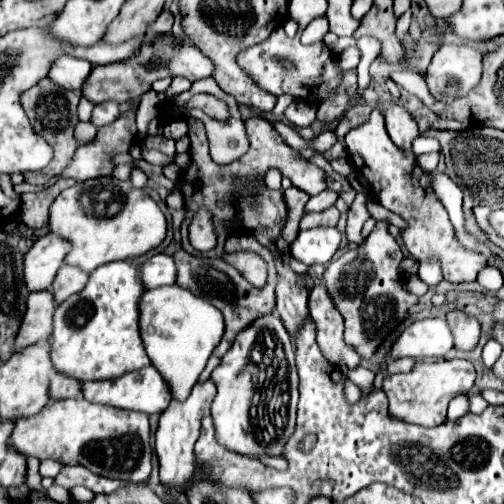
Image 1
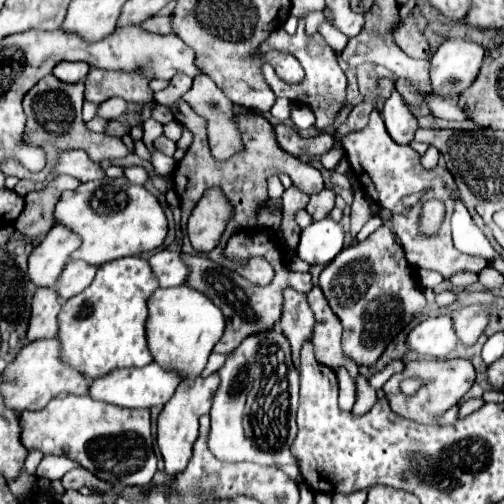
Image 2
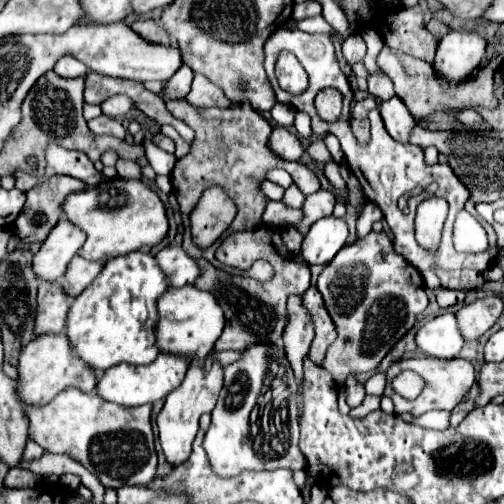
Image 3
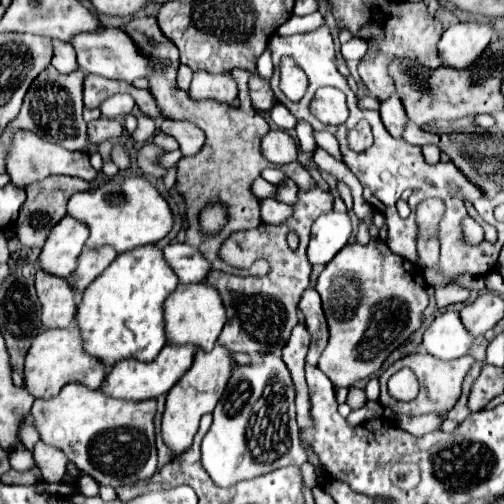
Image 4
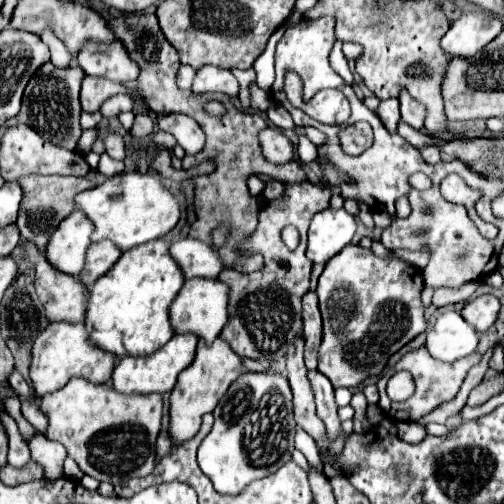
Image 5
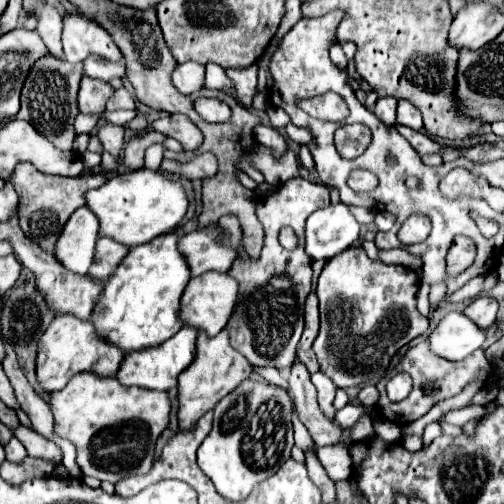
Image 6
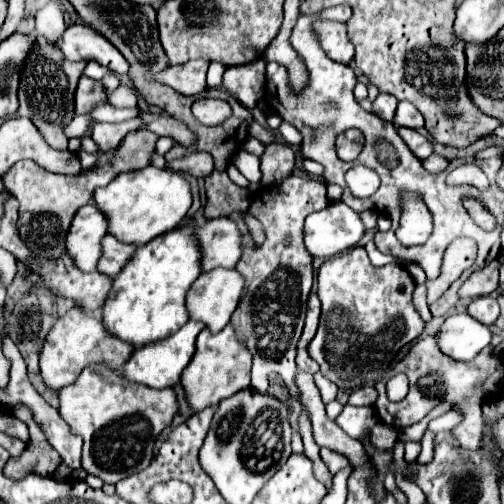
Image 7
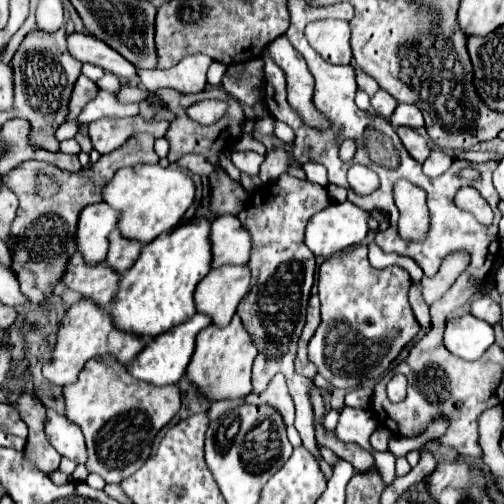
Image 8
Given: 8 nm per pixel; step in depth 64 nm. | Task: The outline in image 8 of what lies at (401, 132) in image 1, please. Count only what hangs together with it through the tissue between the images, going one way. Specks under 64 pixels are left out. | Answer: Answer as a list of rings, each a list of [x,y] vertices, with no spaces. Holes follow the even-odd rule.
[[[378,90],[376,96],[372,98],[372,108],[384,118],[390,118],[396,106],[398,106],[398,102],[392,100],[392,96],[388,96],[388,92],[384,92],[384,90]]]

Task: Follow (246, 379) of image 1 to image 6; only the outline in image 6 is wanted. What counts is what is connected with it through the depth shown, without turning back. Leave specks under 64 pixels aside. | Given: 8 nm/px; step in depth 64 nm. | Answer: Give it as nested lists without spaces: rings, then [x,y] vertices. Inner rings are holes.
[[[244,380],[214,408],[214,426],[198,448],[198,466],[214,482],[218,494],[238,502],[246,500],[252,488],[272,476],[290,458],[292,402],[290,394],[266,380]]]

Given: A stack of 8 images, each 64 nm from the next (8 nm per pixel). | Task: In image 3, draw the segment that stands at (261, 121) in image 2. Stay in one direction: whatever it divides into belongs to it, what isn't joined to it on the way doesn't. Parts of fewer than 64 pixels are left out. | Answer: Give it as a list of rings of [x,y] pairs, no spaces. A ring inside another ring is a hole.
[[[168,100],[166,108],[170,110],[172,116],[176,116],[178,120],[186,122],[194,132],[196,138],[192,142],[190,152],[180,158],[172,170],[172,186],[174,186],[174,196],[180,204],[180,214],[182,214],[182,222],[184,222],[184,244],[182,248],[190,252],[192,258],[204,258],[208,262],[212,262],[214,266],[230,272],[230,274],[240,274],[240,276],[248,276],[260,282],[266,282],[274,276],[274,268],[265,260],[257,260],[248,268],[248,270],[236,270],[236,268],[228,268],[224,264],[220,264],[216,260],[216,248],[222,244],[222,240],[226,236],[230,236],[232,232],[238,230],[254,230],[262,224],[262,214],[264,208],[268,204],[264,192],[260,190],[260,184],[266,180],[268,170],[272,168],[284,168],[288,170],[288,174],[292,176],[294,184],[302,190],[302,194],[312,194],[316,190],[320,190],[320,180],[318,176],[304,166],[302,162],[288,162],[280,156],[276,156],[270,146],[268,146],[268,138],[272,134],[272,126],[250,106],[236,106],[236,108],[228,108],[228,110],[220,110],[220,108],[210,108],[210,110],[198,110],[194,106],[190,106],[186,100]],[[210,186],[222,186],[224,192],[232,198],[232,202],[238,206],[238,214],[234,218],[234,222],[230,224],[230,228],[222,234],[222,238],[218,238],[210,248],[198,248],[192,240],[190,240],[190,222],[188,216],[192,212],[192,208],[198,204],[202,192]]]

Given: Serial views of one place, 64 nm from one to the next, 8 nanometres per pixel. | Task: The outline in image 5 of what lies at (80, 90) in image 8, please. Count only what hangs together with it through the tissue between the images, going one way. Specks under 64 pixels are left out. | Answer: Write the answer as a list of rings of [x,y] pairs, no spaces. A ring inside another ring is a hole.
[[[86,76],[82,82],[82,92],[80,92],[80,102],[84,112],[96,112],[100,110],[102,102],[108,100],[114,94],[132,94],[124,84],[116,84],[106,78],[96,78],[96,76]]]

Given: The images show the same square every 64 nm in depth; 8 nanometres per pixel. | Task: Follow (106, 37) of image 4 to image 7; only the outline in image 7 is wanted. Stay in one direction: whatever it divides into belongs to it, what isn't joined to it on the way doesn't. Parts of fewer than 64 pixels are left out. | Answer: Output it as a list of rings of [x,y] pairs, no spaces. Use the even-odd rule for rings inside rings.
[[[90,60],[90,62],[86,64],[86,72],[88,72],[88,76],[94,78],[94,80],[102,80],[106,74],[112,74],[110,68],[104,68],[102,64],[96,64],[94,60]]]

